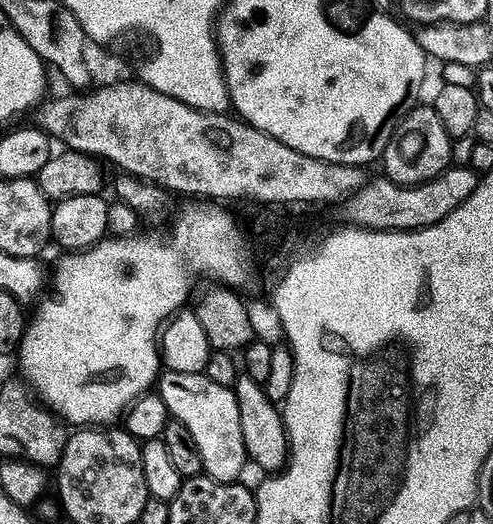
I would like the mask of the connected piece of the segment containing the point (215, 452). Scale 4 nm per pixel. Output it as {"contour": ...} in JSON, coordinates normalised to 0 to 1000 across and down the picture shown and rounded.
{"contour":[[[337,708],[323,727],[323,754],[337,771],[345,796],[369,807],[396,836],[410,868],[414,906],[454,924],[491,914],[489,899],[501,893],[493,851],[493,805],[485,805],[485,767],[473,740],[436,737],[418,716],[371,714]]]}

